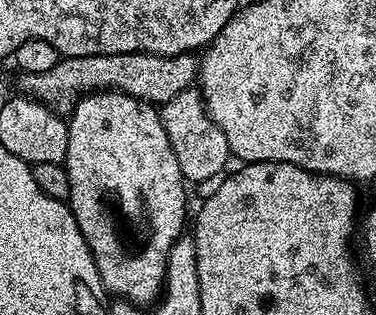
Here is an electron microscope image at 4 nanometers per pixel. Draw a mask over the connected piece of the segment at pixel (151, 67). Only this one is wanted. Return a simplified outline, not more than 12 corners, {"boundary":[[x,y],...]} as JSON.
{"boundary":[[195,53],[95,54],[20,74],[61,116],[112,90],[163,104],[197,81]]}

